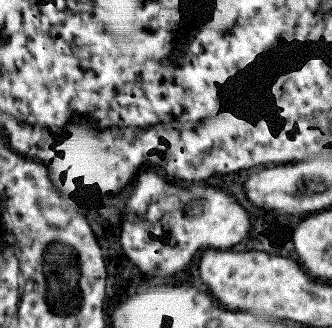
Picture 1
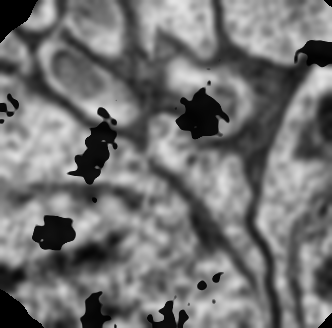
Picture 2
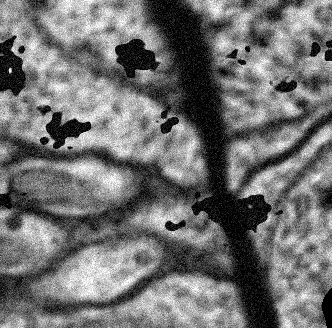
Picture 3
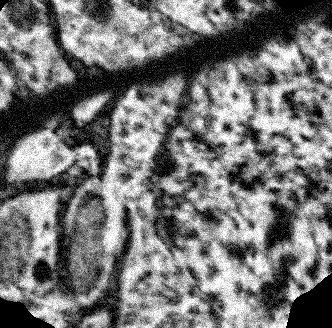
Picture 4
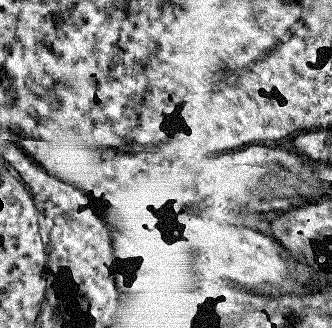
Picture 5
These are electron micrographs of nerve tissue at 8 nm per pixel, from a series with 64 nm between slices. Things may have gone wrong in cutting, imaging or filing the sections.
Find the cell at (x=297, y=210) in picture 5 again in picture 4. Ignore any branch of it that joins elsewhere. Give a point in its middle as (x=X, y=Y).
(x=22, y=254)

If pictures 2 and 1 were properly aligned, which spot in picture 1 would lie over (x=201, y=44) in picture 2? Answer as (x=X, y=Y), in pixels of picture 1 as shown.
(x=214, y=263)

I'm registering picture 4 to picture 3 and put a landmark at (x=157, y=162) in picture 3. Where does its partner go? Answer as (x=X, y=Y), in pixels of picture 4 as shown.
(x=113, y=152)

